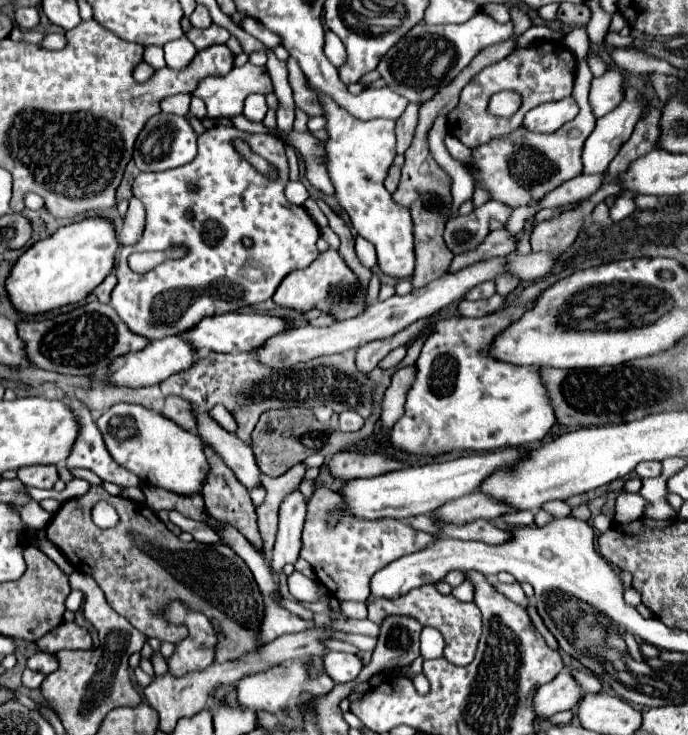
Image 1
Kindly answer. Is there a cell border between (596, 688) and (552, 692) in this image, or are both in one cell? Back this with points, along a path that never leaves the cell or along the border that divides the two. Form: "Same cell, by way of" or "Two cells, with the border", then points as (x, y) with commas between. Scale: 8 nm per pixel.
Two cells, with the border (568, 669), (570, 671), (570, 674), (574, 676), (574, 678), (578, 681), (578, 684), (580, 684), (582, 690), (584, 690), (585, 693)

